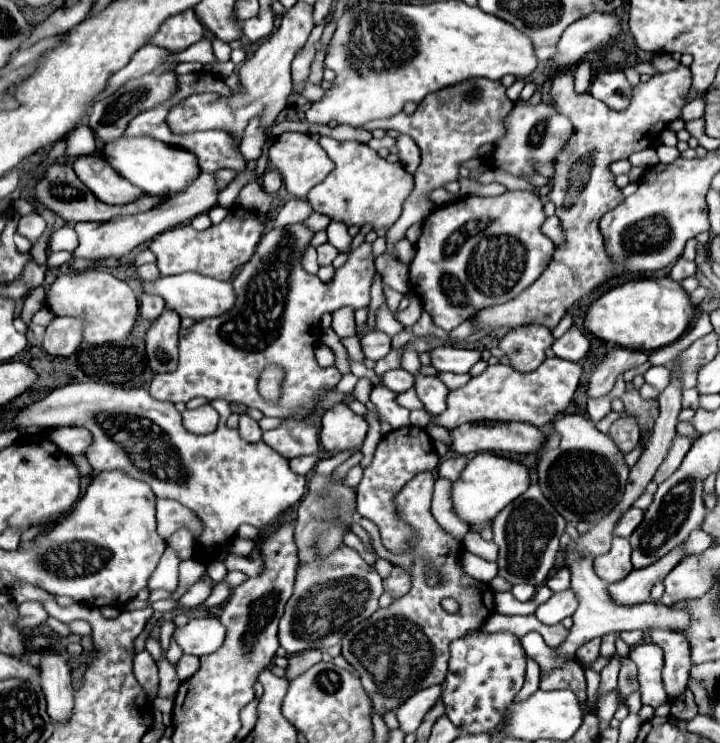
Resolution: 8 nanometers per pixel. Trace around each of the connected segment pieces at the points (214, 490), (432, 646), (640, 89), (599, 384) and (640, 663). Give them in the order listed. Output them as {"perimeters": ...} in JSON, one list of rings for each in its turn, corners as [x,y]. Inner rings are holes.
{"perimeters":[[[[76,382],[56,388],[44,400],[30,404],[14,416],[10,426],[2,426],[2,430],[20,426],[88,428],[92,432],[92,444],[86,450],[86,458],[94,472],[120,468],[134,478],[146,480],[158,498],[178,500],[196,512],[204,524],[200,544],[210,554],[214,546],[228,544],[240,524],[266,528],[276,522],[306,492],[306,478],[294,474],[282,454],[264,442],[250,444],[240,438],[238,430],[226,426],[226,418],[230,416],[226,400],[214,400],[214,408],[220,414],[218,428],[212,434],[198,436],[182,426],[180,412],[172,402],[158,402],[148,390]]],[[[422,472],[394,496],[398,516],[414,530],[414,550],[410,550],[410,554],[390,554],[380,542],[378,526],[366,518],[360,522],[370,534],[376,554],[412,574],[412,588],[406,596],[394,600],[388,608],[380,608],[342,638],[342,656],[360,672],[362,686],[380,714],[396,710],[422,688],[442,684],[450,660],[450,642],[466,636],[468,632],[480,630],[484,620],[494,612],[492,588],[462,572],[460,556],[464,546],[446,534],[434,520],[431,512],[434,484],[432,472]],[[426,566],[434,566],[434,570],[442,574],[442,582],[438,582],[438,586],[430,586],[426,582]],[[444,598],[454,598],[460,604],[460,610],[456,614],[446,612],[440,604]]],[[[680,64],[676,70],[656,74],[648,82],[640,82],[632,92],[632,100],[626,110],[610,110],[588,92],[576,94],[572,74],[556,74],[552,78],[552,104],[560,114],[568,116],[574,126],[574,134],[566,140],[554,160],[554,178],[550,178],[552,190],[548,194],[548,198],[556,204],[556,216],[562,224],[566,240],[560,248],[556,248],[550,264],[532,286],[510,302],[478,310],[472,318],[476,332],[486,328],[516,328],[534,322],[554,328],[574,302],[616,276],[618,268],[604,252],[604,238],[598,230],[600,218],[624,200],[624,194],[614,184],[614,174],[608,166],[648,148],[650,144],[654,146],[658,134],[670,122],[680,120],[690,86],[690,68]]],[[[620,346],[614,348],[612,352],[606,354],[606,358],[594,370],[594,374],[590,378],[590,384],[588,384],[588,396],[598,398],[598,396],[608,394],[612,390],[618,374],[624,374],[626,370],[636,368],[636,366],[644,364],[646,360],[648,360],[646,352],[620,348]]],[[[638,644],[630,650],[630,660],[638,666],[638,682],[642,704],[658,708],[668,704],[666,690],[662,686],[664,652],[658,644]]]]}

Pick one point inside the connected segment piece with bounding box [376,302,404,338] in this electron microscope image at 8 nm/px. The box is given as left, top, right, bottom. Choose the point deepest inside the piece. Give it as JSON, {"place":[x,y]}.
{"place":[386,321]}

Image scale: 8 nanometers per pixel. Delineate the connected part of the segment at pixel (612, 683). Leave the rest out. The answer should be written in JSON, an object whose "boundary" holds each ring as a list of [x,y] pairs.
{"boundary":[[[614,654],[610,658],[610,664],[600,672],[602,674],[602,682],[600,682],[600,690],[598,694],[604,694],[608,690],[616,690],[616,680],[618,680],[618,672],[620,672],[620,666],[622,666],[622,656],[620,654]]]}

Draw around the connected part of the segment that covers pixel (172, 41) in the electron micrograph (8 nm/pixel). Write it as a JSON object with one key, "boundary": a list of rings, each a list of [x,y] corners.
{"boundary":[[[188,8],[182,14],[174,14],[174,16],[166,18],[166,22],[150,38],[150,44],[162,46],[166,50],[182,52],[188,46],[200,42],[202,38],[204,38],[204,28],[198,22],[194,10]]]}

